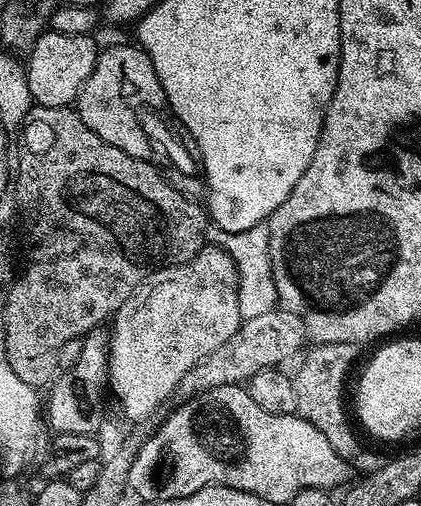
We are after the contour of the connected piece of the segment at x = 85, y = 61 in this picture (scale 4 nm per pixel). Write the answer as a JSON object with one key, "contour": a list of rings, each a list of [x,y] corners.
{"contour":[[[50,29],[37,37],[37,41],[26,52],[27,59],[25,58],[32,104],[40,107],[71,107],[74,104],[79,98],[79,90],[85,81],[89,81],[89,73],[93,73],[93,65],[101,50],[100,44],[95,44],[93,40],[91,35],[70,35]]]}

